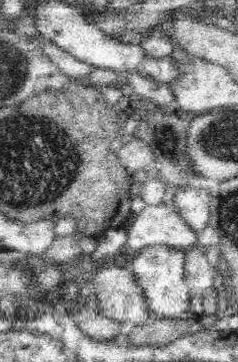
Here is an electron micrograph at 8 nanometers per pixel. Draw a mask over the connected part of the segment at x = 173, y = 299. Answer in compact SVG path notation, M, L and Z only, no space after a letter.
M171 245L146 246L135 253L131 265L140 285L146 290L151 313L156 317L180 317L181 314L193 315L190 308L191 291L184 281L184 267L187 249Z

